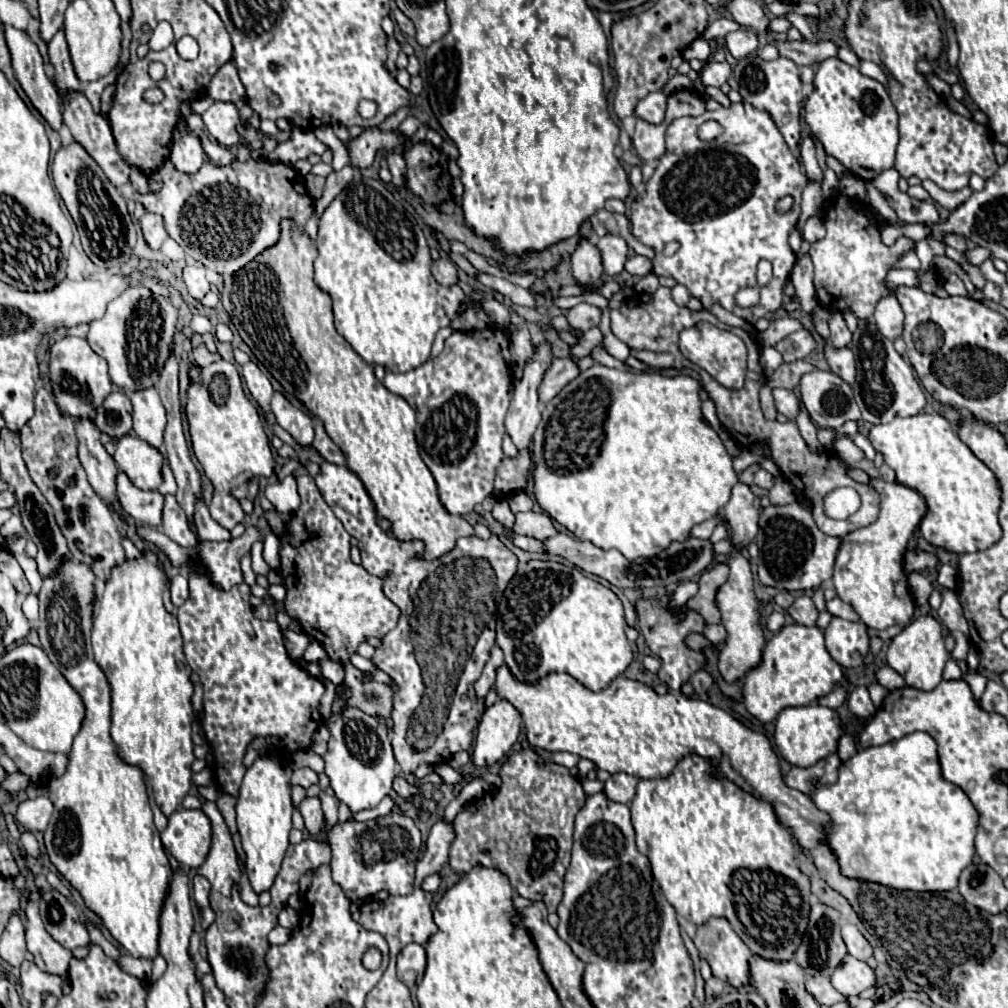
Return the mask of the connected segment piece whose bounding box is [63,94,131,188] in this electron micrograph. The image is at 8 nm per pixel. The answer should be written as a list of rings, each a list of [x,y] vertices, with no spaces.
[[[69,94],[69,98],[63,100],[63,122],[69,126],[73,138],[87,150],[87,154],[101,166],[101,170],[105,172],[105,176],[111,180],[113,186],[121,188],[129,182],[129,174],[131,168],[125,164],[125,160],[119,156],[117,148],[115,148],[115,140],[109,128],[109,122],[101,116],[95,114],[89,100],[83,94]]]

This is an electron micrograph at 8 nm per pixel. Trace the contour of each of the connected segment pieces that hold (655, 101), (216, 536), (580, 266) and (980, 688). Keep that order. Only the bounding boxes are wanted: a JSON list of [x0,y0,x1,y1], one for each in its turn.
[[635,90,667,124],[193,496,231,542],[571,240,603,290],[962,673,987,705]]

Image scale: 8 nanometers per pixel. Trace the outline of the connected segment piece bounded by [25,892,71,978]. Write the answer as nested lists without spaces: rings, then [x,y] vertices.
[[[39,892],[31,894],[27,908],[25,908],[27,950],[35,956],[35,964],[43,972],[67,978],[71,952],[65,950],[61,944],[53,942],[53,938],[49,938],[45,926],[41,926],[41,918],[37,914],[37,900],[39,900]]]

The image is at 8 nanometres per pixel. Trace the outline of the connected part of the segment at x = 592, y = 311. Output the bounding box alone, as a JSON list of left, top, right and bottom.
[565,304,601,332]

